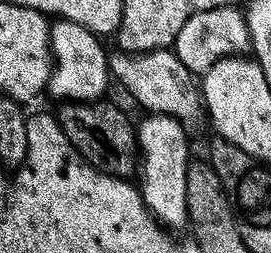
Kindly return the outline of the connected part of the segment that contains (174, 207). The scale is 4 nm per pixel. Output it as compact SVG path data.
M147 115L143 121L136 126L137 147L139 150L139 188L141 197L145 200L145 206L149 212L157 218L162 226L170 230L184 226L188 222L187 215L187 167L191 160L189 154L189 141L185 138L186 126L173 117L163 117L160 115Z

